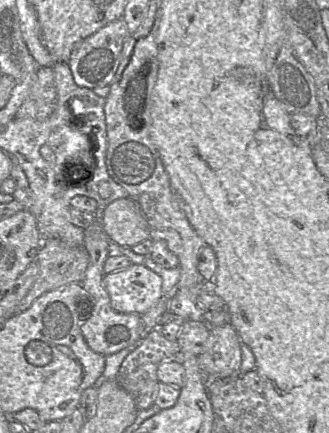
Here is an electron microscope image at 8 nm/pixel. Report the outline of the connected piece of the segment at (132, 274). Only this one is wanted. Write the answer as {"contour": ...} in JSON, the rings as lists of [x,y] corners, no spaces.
{"contour":[[[132,264],[103,277],[111,307],[118,313],[142,316],[163,297],[162,278],[145,265]]]}

